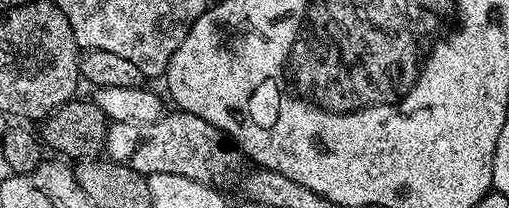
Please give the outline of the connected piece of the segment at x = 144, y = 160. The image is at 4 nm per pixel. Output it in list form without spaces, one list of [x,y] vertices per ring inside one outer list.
[[[186,112],[174,113],[164,113],[163,117],[149,124],[111,122],[107,128],[106,157],[113,162],[124,162],[144,176],[189,176],[206,186],[223,188],[239,170],[240,151],[229,145],[222,130],[203,118]]]

